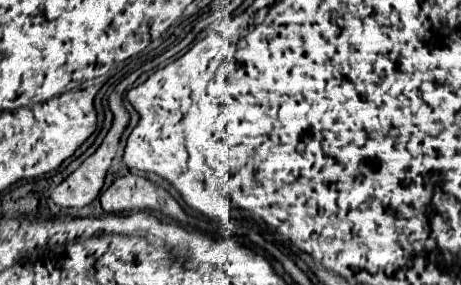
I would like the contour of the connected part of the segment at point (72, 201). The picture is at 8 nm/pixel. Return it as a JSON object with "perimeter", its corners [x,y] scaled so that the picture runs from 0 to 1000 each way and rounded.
{"perimeter":[[[252,305],[236,337],[234,358],[247,404],[239,460],[230,467],[230,481],[226,481],[226,495],[217,502],[217,516],[213,516],[213,523],[208,523],[208,530],[204,530],[204,537],[161,600],[161,607],[152,607],[117,670],[108,670],[108,705],[117,705],[126,726],[182,726],[182,719],[200,712],[200,705],[213,691],[213,677],[217,677],[217,663],[221,663],[221,649],[226,649],[230,593],[234,593],[243,551],[252,544],[256,488],[260,488],[260,474],[265,474],[265,460],[269,460],[269,446],[275,446],[282,418],[278,393],[265,365],[265,326],[256,305]]]}

